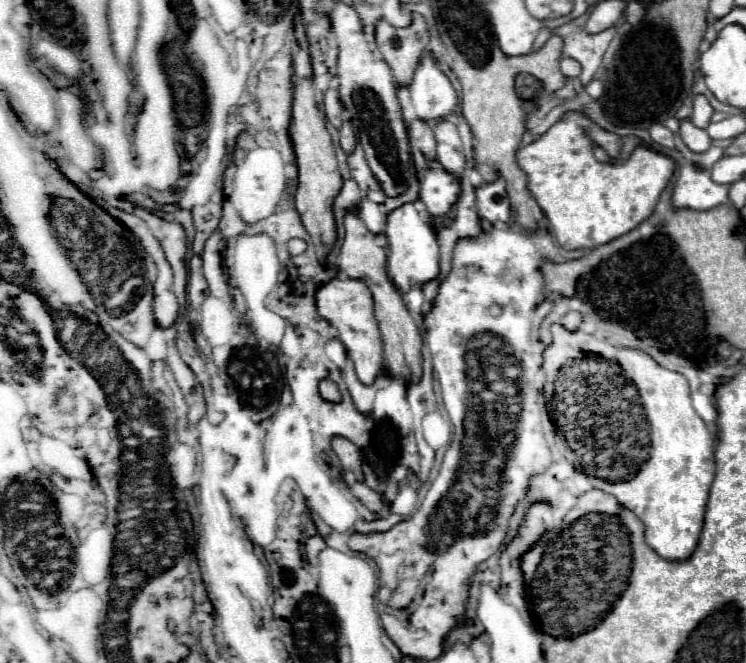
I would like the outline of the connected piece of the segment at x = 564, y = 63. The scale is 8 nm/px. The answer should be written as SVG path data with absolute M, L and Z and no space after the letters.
M562 58L562 60L560 60L560 70L562 70L562 74L568 76L568 78L576 78L576 76L580 76L580 72L582 72L580 64L578 64L576 60L572 60L572 58Z

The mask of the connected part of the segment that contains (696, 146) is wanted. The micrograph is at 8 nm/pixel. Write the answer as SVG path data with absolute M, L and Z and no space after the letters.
M690 118L680 120L680 138L684 140L684 144L692 150L692 152L704 152L712 146L710 136L706 134L706 130L694 126L690 122Z

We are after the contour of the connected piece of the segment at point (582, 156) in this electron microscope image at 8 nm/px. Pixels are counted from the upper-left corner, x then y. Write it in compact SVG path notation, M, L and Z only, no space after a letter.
M570 110L546 134L542 134L538 140L528 144L526 148L518 150L518 164L528 174L528 188L532 196L536 198L538 206L542 208L544 216L548 218L550 228L556 236L556 242L564 250L596 248L596 246L602 246L604 242L610 242L614 238L628 234L628 230L634 230L640 222L644 222L652 214L662 190L668 186L674 174L674 160L646 146L636 146L634 152L624 162L604 164L604 162L592 160L592 144L604 146L610 158L620 156L618 134L600 128L586 114Z

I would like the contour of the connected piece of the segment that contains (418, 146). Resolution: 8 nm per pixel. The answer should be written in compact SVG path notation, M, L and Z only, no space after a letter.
M416 120L410 128L410 148L412 154L426 160L438 160L438 142L434 138L434 122Z

